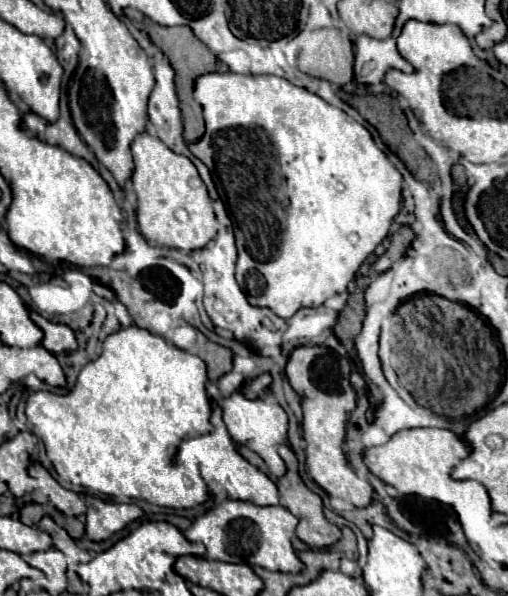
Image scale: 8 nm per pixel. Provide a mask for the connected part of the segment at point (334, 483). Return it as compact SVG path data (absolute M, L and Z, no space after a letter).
M298 347L292 351L286 375L294 391L298 391L304 399L304 439L308 443L306 451L306 465L310 477L332 497L340 497L354 507L366 507L372 503L374 489L368 481L360 479L348 465L348 459L344 455L344 437L346 437L346 423L356 407L356 391L348 377L340 371L340 357L336 351L328 347Z

